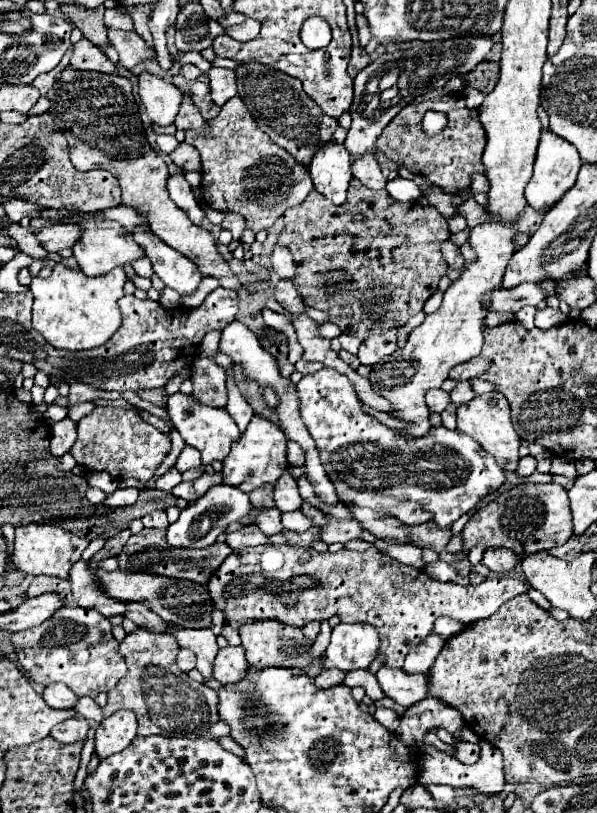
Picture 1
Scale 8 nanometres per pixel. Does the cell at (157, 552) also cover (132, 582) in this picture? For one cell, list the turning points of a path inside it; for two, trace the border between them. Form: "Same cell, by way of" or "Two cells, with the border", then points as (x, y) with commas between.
Two cells, with the border (119, 568), (122, 571), (153, 573), (154, 575), (163, 575), (164, 577), (174, 579), (187, 579), (189, 582), (207, 585)

